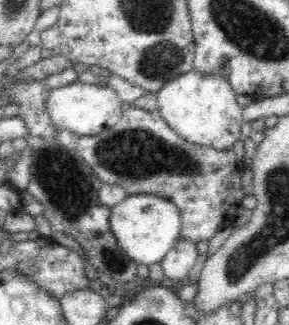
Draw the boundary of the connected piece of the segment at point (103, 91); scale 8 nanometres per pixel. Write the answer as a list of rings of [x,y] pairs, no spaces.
[[[73,81],[67,86],[53,88],[46,94],[46,112],[57,128],[74,132],[80,137],[95,136],[117,124],[125,103],[111,87],[102,83],[87,84]]]

